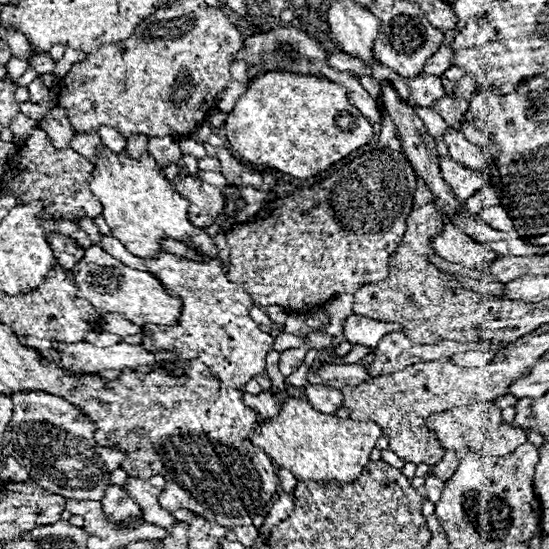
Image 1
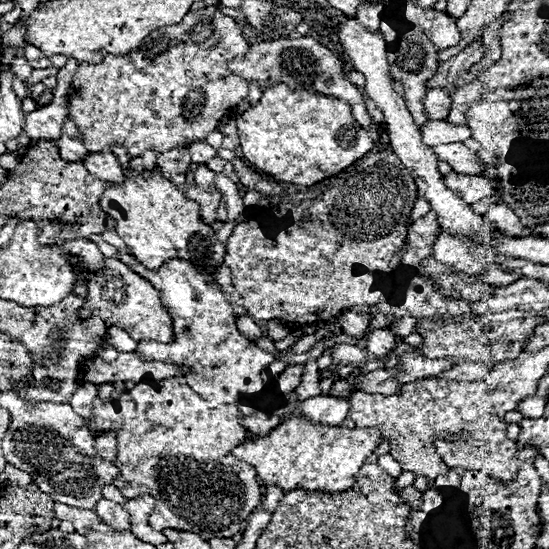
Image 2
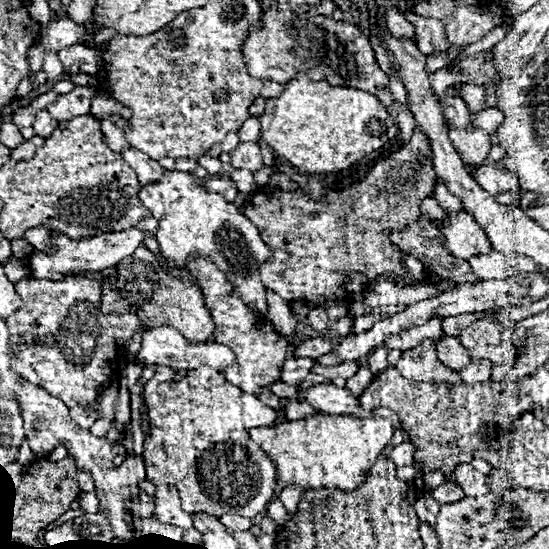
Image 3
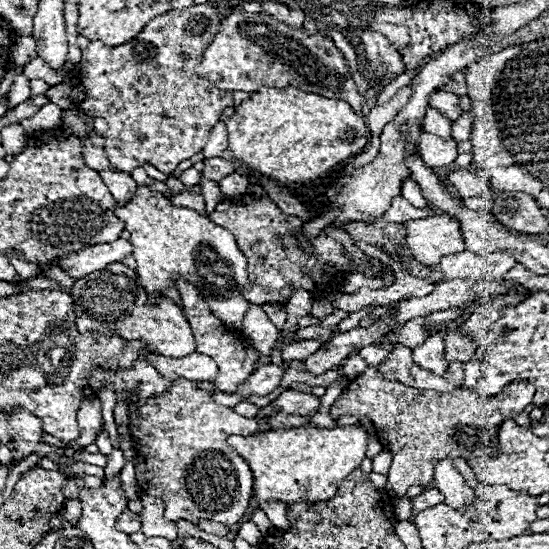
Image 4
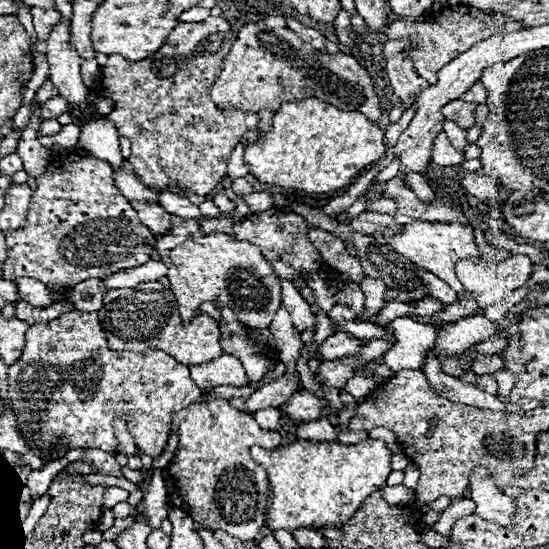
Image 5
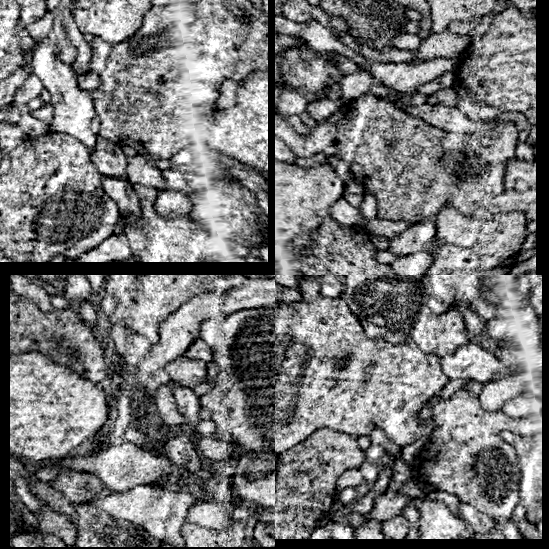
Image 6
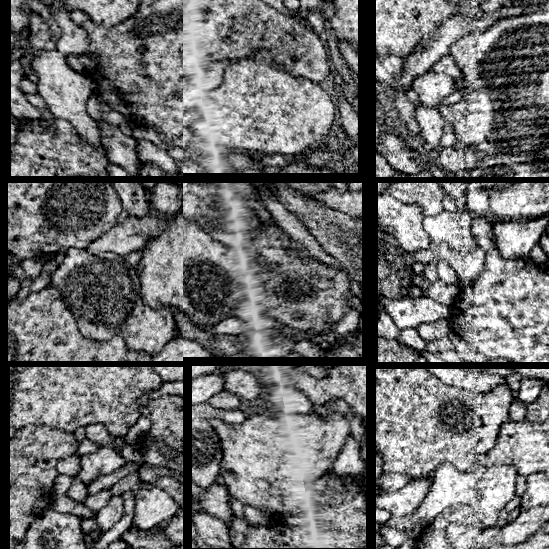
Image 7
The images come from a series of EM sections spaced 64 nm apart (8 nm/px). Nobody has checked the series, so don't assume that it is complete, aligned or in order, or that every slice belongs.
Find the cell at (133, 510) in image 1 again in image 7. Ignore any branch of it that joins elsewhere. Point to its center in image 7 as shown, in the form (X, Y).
(108, 517)

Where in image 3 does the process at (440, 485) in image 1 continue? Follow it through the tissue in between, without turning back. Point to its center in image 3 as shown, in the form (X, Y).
(447, 493)

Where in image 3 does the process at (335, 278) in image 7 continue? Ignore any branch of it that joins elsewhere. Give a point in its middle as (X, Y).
(315, 348)

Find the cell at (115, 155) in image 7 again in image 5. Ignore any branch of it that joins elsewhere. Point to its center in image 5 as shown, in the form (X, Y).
(128, 183)

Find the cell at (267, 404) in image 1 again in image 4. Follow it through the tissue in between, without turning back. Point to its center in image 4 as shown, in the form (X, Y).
(281, 420)

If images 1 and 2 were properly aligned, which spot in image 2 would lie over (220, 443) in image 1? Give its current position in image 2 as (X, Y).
(202, 462)

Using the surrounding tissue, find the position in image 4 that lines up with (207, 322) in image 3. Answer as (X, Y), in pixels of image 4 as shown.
(183, 332)

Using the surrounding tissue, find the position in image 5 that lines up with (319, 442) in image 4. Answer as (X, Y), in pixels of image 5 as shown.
(343, 454)

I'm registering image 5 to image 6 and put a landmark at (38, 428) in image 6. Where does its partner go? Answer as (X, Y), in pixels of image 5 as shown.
(318, 166)

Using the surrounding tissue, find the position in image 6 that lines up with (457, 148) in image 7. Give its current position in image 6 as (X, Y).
(220, 438)

